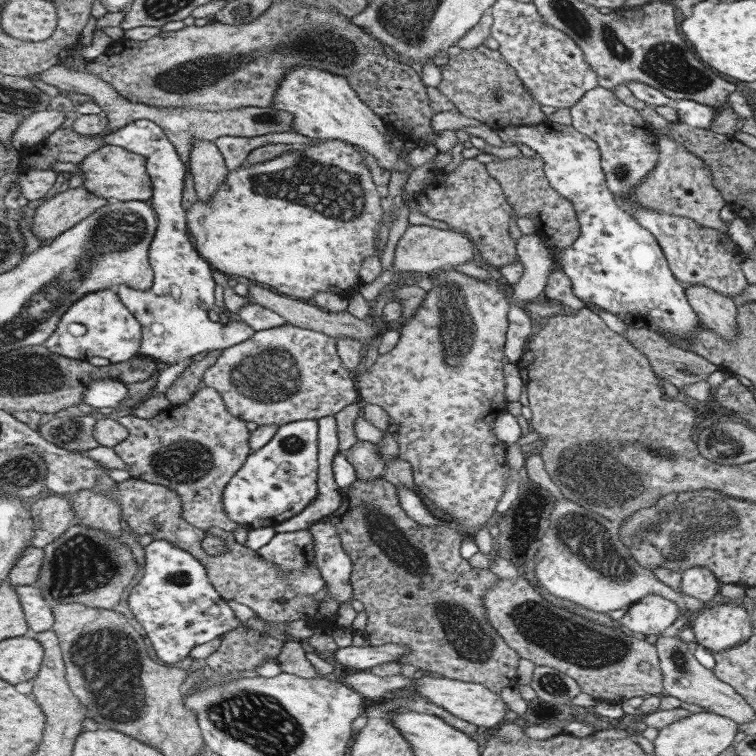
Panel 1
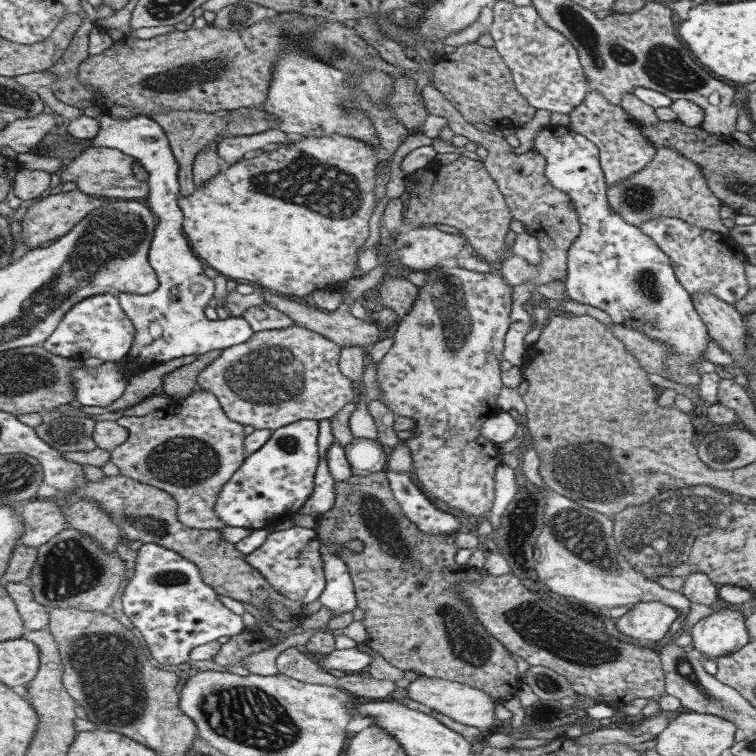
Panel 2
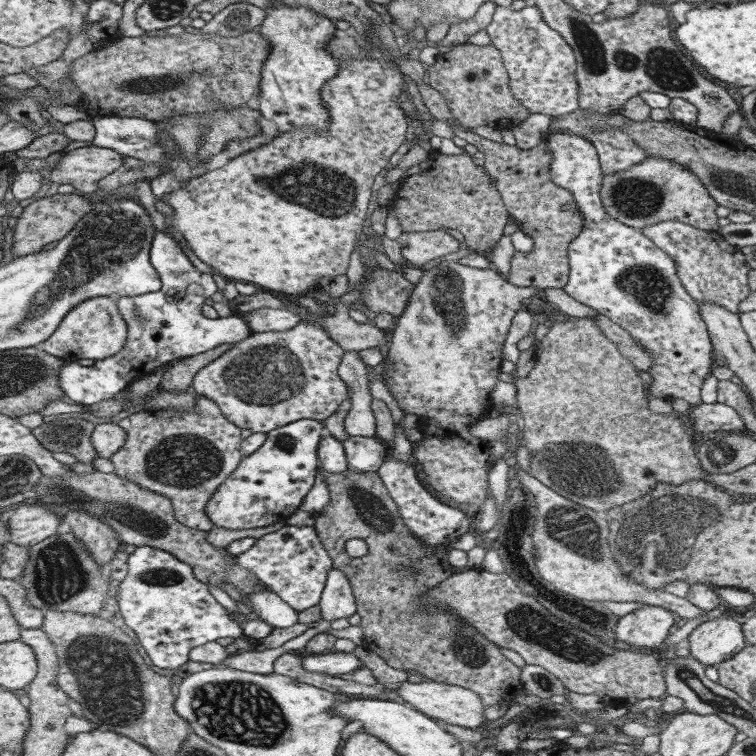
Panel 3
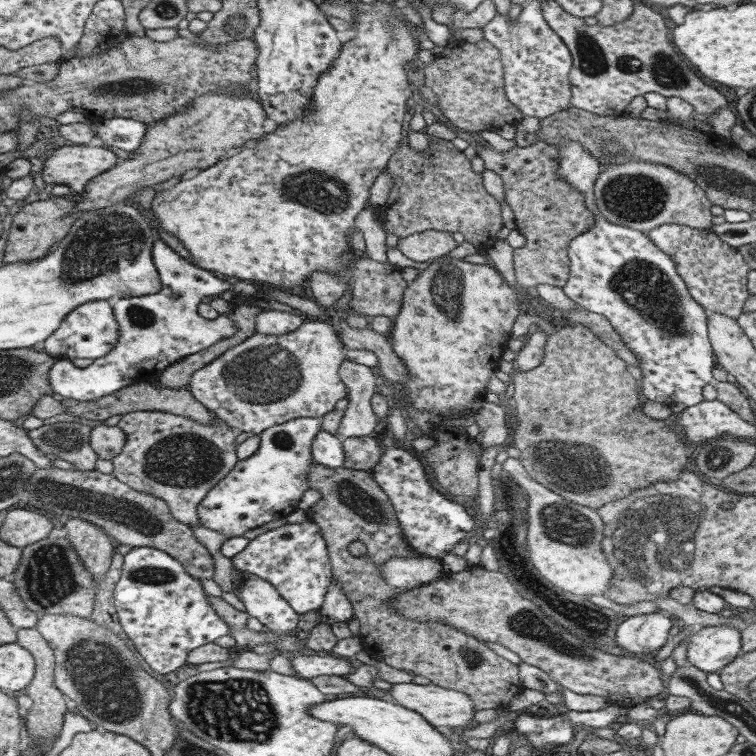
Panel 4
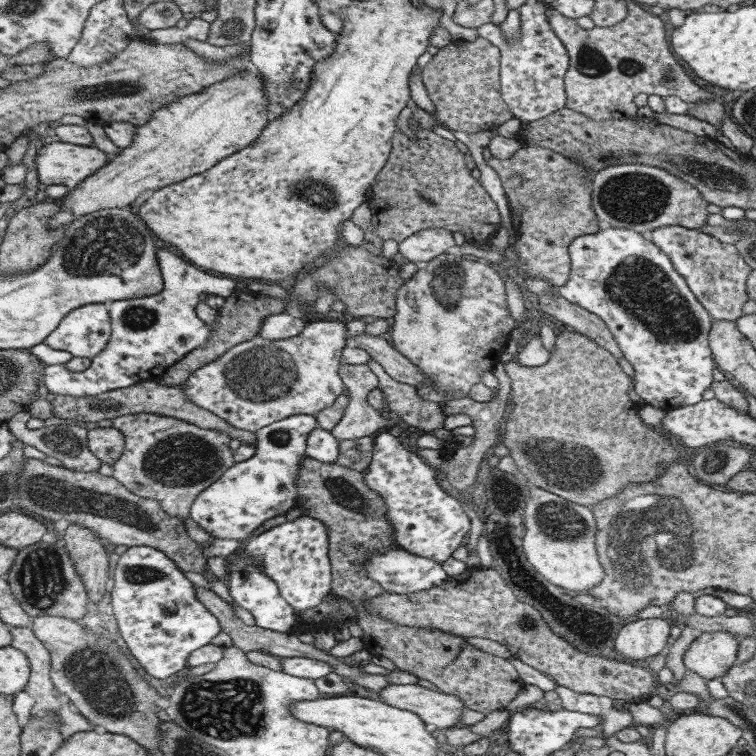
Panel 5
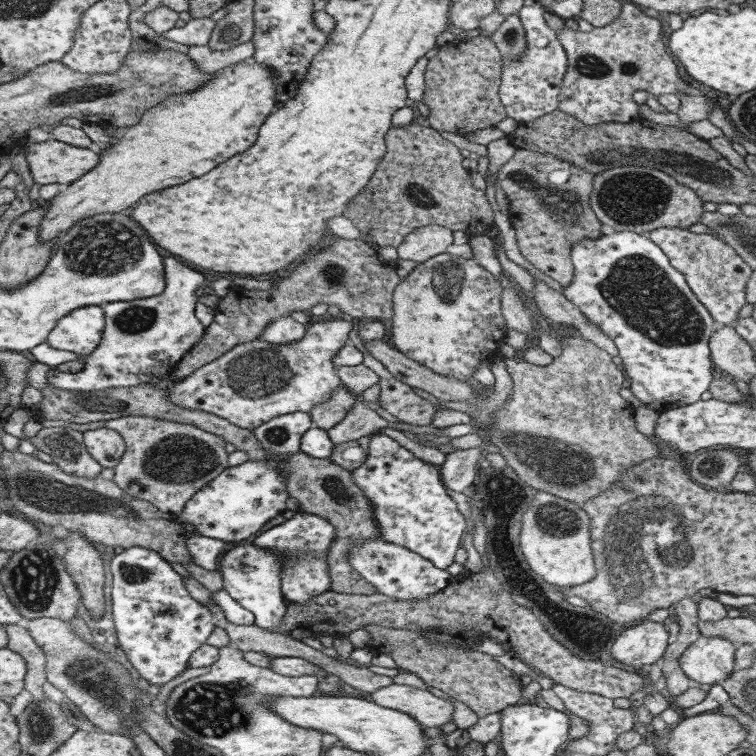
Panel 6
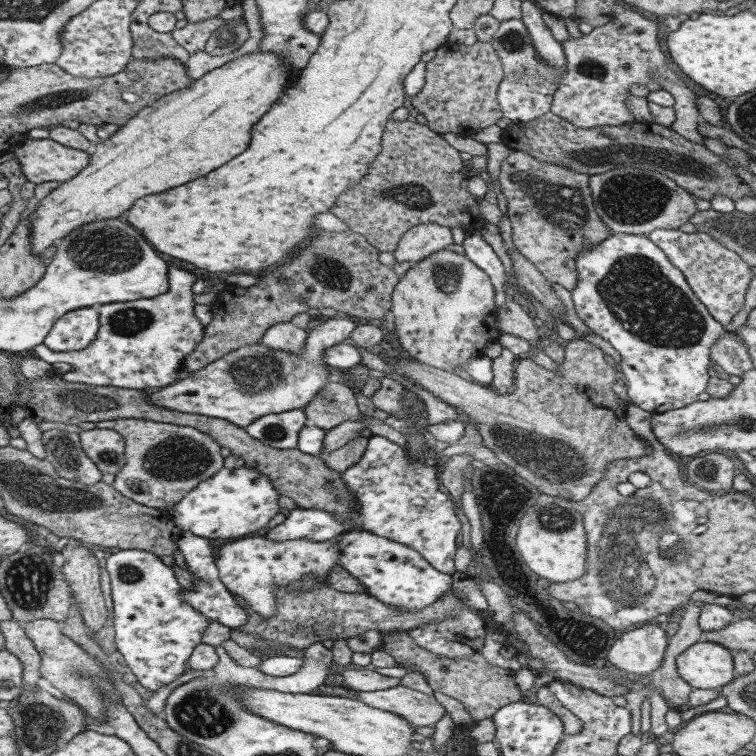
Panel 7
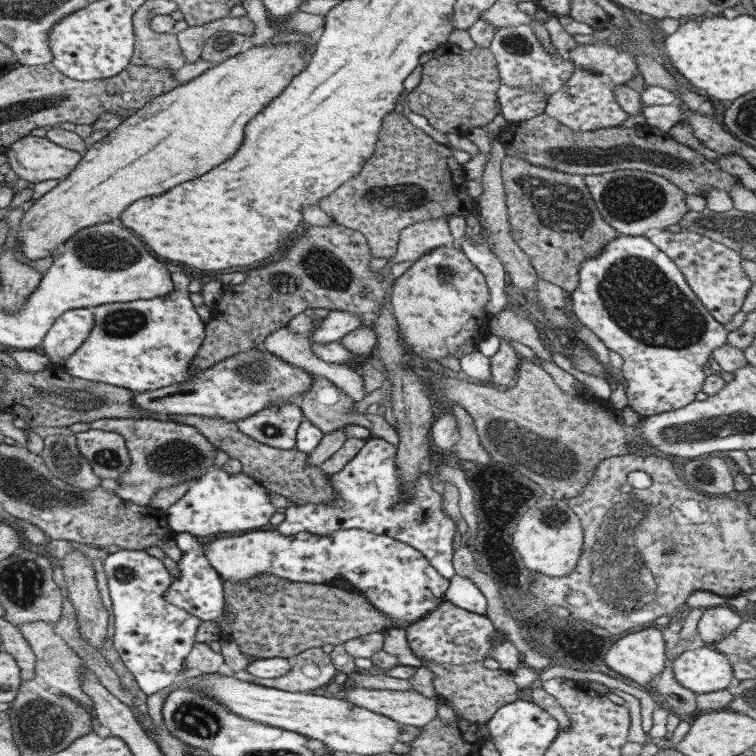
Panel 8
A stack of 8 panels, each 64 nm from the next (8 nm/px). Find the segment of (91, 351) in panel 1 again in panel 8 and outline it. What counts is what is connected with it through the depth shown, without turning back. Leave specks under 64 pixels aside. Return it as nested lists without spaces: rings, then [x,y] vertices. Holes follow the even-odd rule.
[[[88,307],[66,310],[55,318],[39,348],[51,363],[61,364],[67,355],[83,345],[93,326],[93,313]]]

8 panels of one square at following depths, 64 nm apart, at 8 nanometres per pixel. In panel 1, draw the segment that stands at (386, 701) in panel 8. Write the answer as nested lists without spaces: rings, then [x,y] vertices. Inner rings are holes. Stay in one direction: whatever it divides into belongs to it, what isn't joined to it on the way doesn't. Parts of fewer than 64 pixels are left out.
[[[437,676],[421,677],[415,684],[415,691],[425,698],[427,702],[441,707],[454,717],[467,723],[487,729],[492,728],[502,721],[507,712],[507,704],[503,702],[498,694],[491,693],[485,686],[473,682],[459,682],[454,679],[441,678]]]

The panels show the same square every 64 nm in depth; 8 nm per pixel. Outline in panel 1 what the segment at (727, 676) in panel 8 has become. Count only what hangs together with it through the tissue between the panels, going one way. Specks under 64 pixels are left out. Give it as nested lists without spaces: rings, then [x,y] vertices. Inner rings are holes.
[[[730,603],[703,609],[689,620],[689,624],[696,644],[711,653],[735,647],[755,632],[745,608]]]

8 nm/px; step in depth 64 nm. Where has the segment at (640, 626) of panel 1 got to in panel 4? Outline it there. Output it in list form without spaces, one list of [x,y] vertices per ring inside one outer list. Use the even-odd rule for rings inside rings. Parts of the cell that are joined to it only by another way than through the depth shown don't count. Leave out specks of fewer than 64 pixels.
[[[661,610],[625,616],[617,625],[615,643],[632,654],[649,654],[663,646],[669,628],[675,625],[675,622],[675,619]]]

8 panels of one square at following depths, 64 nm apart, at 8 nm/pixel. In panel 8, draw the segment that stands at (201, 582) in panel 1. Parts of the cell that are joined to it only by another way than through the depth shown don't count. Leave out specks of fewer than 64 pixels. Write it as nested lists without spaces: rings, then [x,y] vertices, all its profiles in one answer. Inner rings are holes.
[[[119,549],[109,553],[102,568],[107,580],[108,593],[113,614],[112,645],[118,652],[125,668],[135,677],[143,696],[149,696],[170,686],[180,675],[184,675],[183,658],[195,644],[195,630],[201,624],[197,617],[163,599],[165,590],[171,584],[172,570],[169,564],[150,556],[142,550]]]

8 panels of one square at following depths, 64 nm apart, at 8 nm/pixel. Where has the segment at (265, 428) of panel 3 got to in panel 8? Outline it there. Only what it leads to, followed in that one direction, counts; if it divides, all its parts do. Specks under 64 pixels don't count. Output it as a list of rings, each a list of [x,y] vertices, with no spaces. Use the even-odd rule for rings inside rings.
[[[329,310],[329,314],[322,318],[317,330],[309,337],[308,343],[321,345],[338,342],[345,334],[359,328],[361,319],[347,310]],[[261,347],[249,349],[227,357],[225,360],[192,372],[183,382],[142,393],[135,393],[133,405],[147,413],[170,415],[199,415],[218,417],[235,423],[257,410],[277,404],[299,404],[303,392],[311,388],[313,374],[301,367],[283,361],[281,357]]]

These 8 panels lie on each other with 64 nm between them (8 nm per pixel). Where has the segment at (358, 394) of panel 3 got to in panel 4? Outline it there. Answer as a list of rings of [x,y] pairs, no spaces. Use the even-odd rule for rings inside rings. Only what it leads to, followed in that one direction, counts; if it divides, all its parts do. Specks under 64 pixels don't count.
[[[345,358],[339,365],[338,376],[347,389],[348,404],[334,434],[340,439],[376,436],[378,420],[370,407],[370,398],[379,387],[378,377],[370,367]]]

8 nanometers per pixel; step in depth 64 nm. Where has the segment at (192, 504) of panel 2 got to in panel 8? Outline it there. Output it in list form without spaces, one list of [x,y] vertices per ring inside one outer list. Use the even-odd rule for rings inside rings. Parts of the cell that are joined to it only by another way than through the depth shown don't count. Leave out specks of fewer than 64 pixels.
[[[107,418],[88,423],[89,428],[120,434],[129,454],[129,467],[116,480],[114,493],[123,500],[148,506],[159,489],[186,487],[213,469],[217,449],[194,427],[187,424],[153,418]]]

